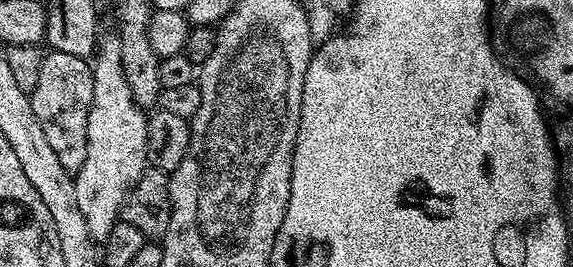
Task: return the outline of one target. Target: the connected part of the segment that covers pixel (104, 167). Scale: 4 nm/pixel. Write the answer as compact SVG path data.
M104 32L98 38L91 65L93 103L89 111L89 127L87 128L89 151L85 151L85 163L73 177L77 191L77 207L81 207L81 215L85 215L85 223L89 227L91 240L96 243L106 241L109 231L113 231L113 227L121 220L123 202L127 200L132 187L138 183L149 165L147 159L148 114L135 104L133 91L129 91L129 83L125 83L125 67L121 67L121 39L118 32L106 33Z

